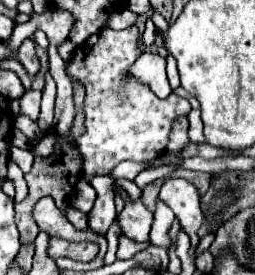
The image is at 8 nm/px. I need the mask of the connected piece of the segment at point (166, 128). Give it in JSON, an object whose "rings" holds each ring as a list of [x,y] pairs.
{"rings":[[[135,25],[121,31],[105,27],[87,43],[79,45],[67,65],[69,75],[85,85],[87,131],[79,139],[83,177],[75,185],[71,199],[71,205],[81,213],[89,213],[93,209],[91,179],[95,175],[109,175],[121,161],[155,161],[167,149],[175,119],[189,115],[191,111],[191,105],[185,97],[169,95],[167,99],[159,99],[157,95],[151,95],[151,89],[145,83],[139,83],[139,79],[127,73],[139,55],[139,29]]]}

